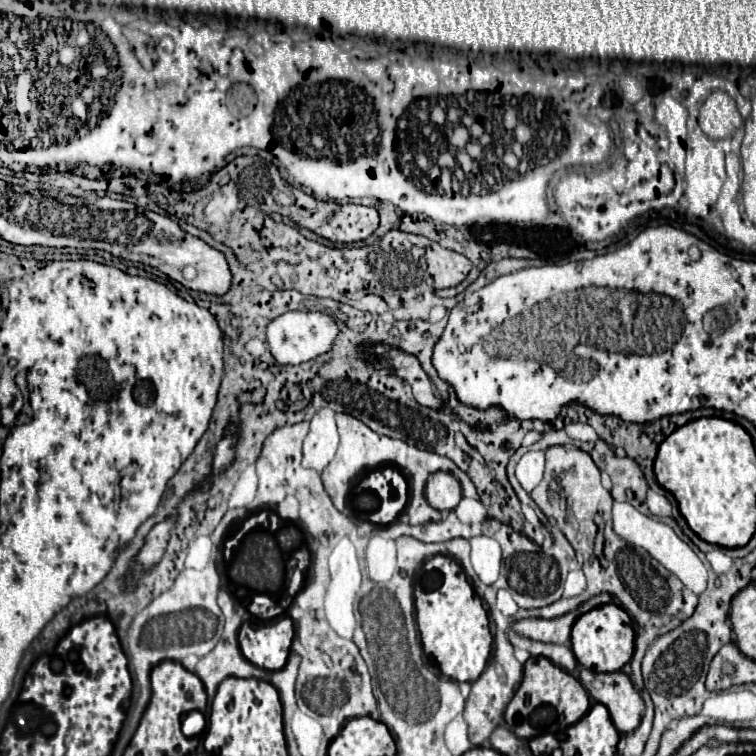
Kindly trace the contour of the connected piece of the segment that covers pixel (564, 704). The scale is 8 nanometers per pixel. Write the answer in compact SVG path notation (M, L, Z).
M528 658L524 664L524 678L518 686L514 698L506 706L504 720L518 738L534 738L540 734L558 734L578 722L590 708L590 700L582 684L554 666L548 658Z

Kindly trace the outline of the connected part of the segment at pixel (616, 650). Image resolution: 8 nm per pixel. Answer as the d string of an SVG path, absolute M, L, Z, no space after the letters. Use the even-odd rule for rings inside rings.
M602 604L582 614L572 628L572 650L576 660L592 672L616 672L630 662L634 652L634 628L624 608L616 604Z

